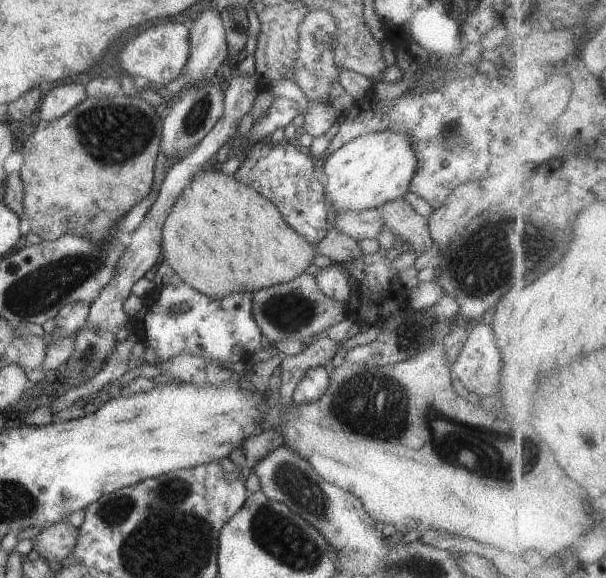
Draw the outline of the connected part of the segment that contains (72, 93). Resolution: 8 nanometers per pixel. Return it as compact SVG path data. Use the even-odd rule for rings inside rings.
M72 83L54 87L45 93L35 118L50 123L66 115L86 98L86 88L83 84Z

